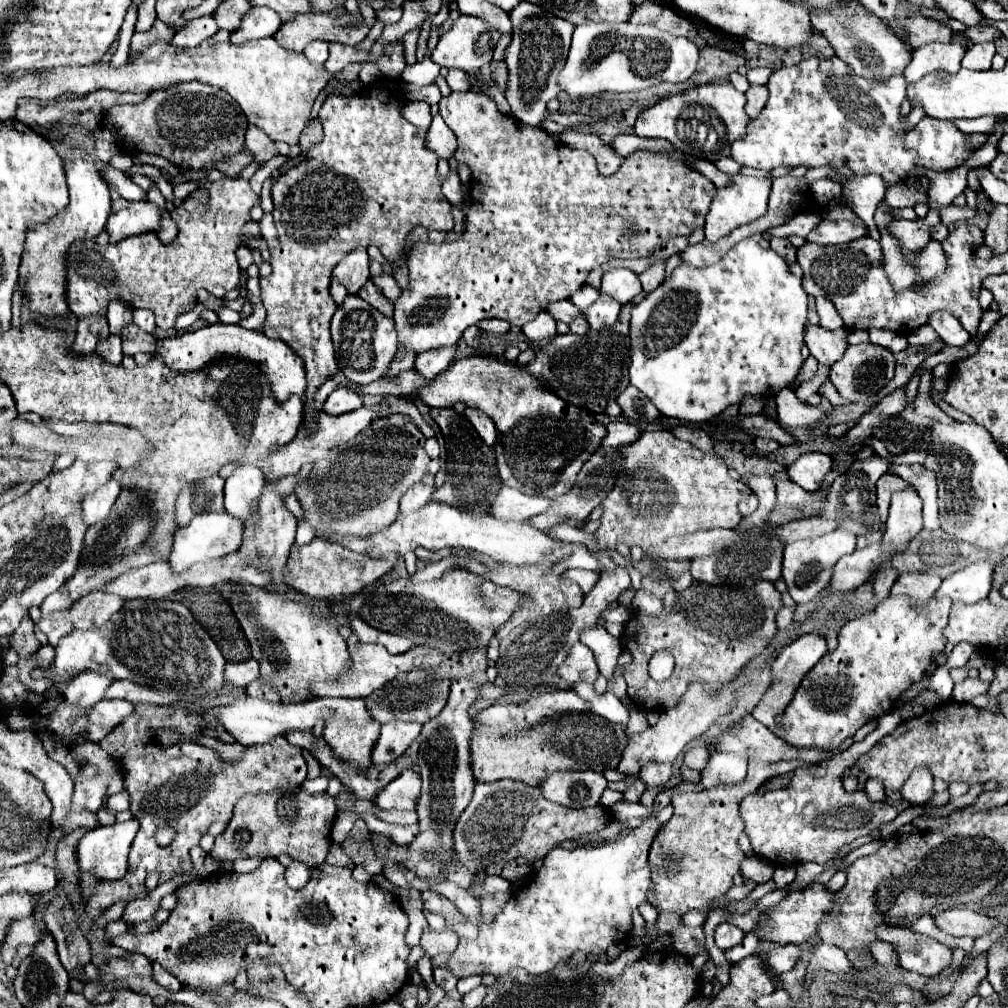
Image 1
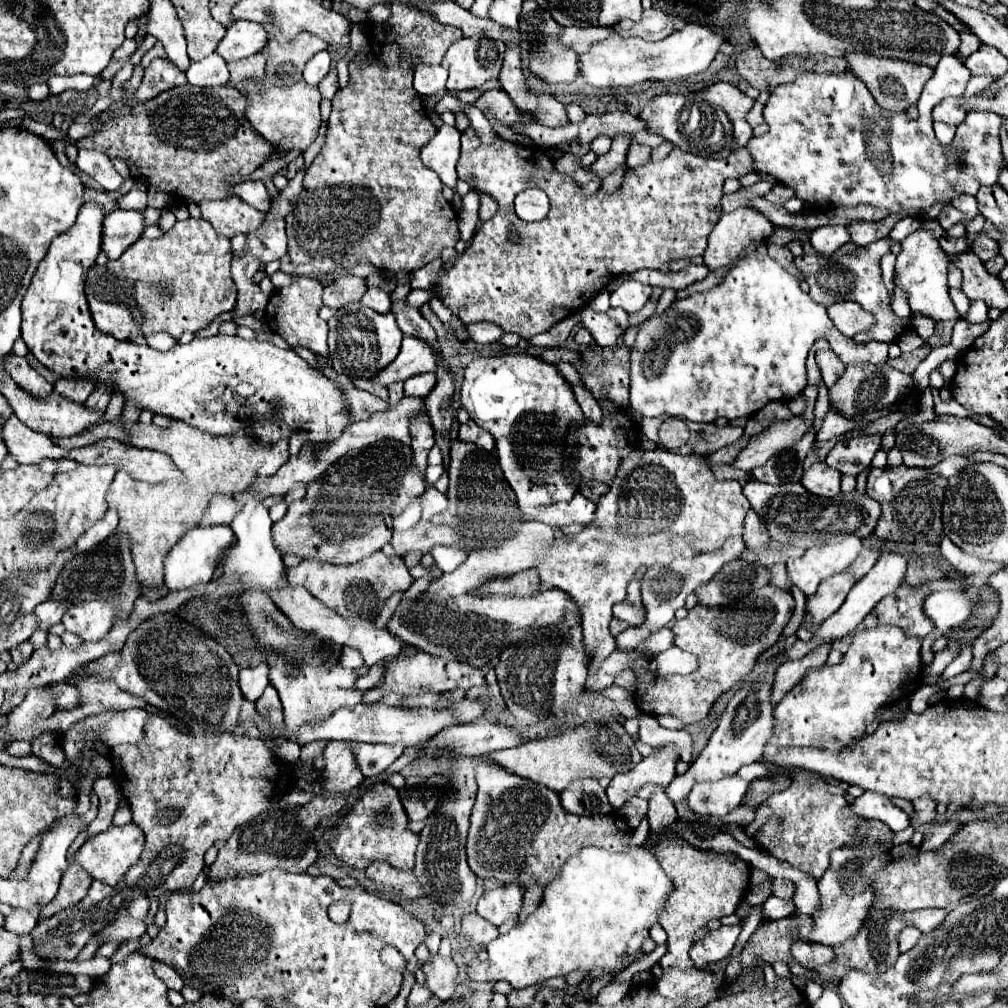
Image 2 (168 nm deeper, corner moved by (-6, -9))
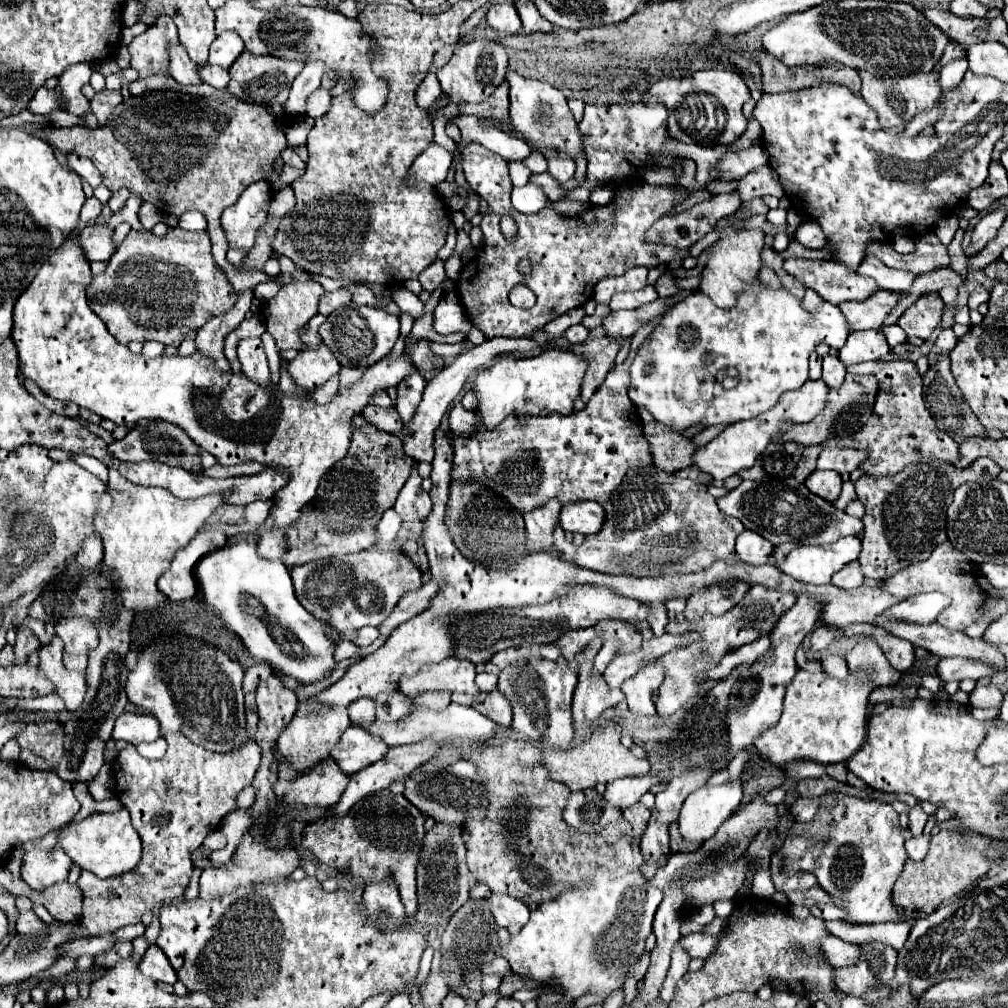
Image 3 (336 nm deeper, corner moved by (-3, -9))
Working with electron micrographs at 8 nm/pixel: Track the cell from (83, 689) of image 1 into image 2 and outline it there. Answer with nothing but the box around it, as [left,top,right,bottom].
[50,682,82,708]

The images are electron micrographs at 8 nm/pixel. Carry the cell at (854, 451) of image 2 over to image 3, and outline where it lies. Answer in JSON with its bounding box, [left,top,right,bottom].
[817,448,867,474]

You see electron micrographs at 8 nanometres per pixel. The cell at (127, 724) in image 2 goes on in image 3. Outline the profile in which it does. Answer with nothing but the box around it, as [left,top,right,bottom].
[113,712,159,744]

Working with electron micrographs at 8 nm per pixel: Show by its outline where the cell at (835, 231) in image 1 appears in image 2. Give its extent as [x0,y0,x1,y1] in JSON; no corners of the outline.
[810,226,850,254]

